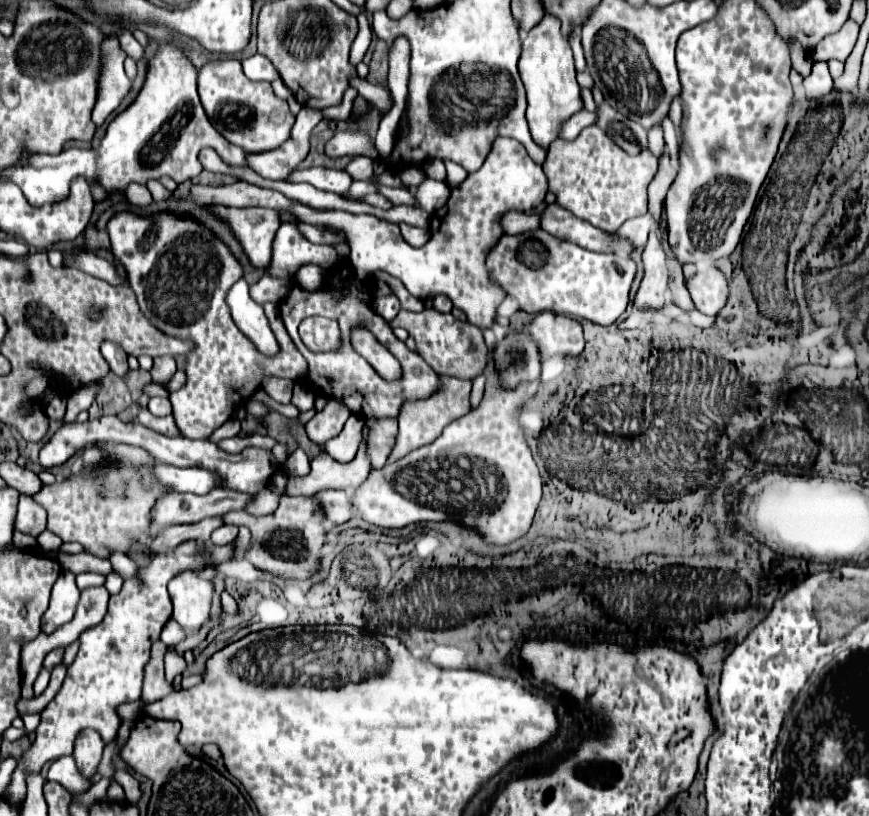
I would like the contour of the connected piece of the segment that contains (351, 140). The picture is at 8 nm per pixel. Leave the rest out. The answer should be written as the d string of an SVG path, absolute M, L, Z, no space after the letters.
M356 128L356 130L336 132L334 138L326 144L326 154L332 156L332 158L340 158L340 156L366 156L370 160L376 160L378 148L370 140L368 132Z

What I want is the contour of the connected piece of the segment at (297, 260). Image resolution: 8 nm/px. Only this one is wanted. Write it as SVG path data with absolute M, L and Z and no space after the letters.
M290 220L284 222L274 238L274 246L272 246L272 264L270 264L270 272L272 276L278 278L292 278L298 268L302 264L318 264L324 270L334 264L336 260L336 250L330 246L318 246L308 242L300 230L298 230L298 222Z

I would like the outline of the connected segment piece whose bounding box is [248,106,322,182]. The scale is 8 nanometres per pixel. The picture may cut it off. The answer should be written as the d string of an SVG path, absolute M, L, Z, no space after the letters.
M302 108L296 116L292 136L280 148L260 154L248 154L250 168L268 180L288 180L296 166L306 158L310 148L310 132L322 120L322 112L316 108Z

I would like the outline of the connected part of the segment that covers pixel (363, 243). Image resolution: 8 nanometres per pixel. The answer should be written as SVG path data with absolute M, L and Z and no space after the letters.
M496 138L482 168L478 172L468 174L468 178L458 188L452 188L452 194L444 212L440 212L438 218L432 218L434 222L430 222L430 242L424 244L422 248L412 248L403 239L397 224L378 220L368 214L310 208L298 200L286 198L278 190L260 188L244 180L236 180L234 184L218 184L218 186L190 182L188 186L188 196L198 206L208 206L210 202L224 204L224 206L266 206L266 208L290 212L300 222L328 224L328 226L342 228L350 240L348 258L360 282L368 282L380 270L402 280L406 290L420 300L428 298L430 294L432 296L446 294L454 302L454 306L458 306L466 314L468 322L482 330L494 326L496 310L506 296L506 292L502 292L498 284L488 280L486 264L484 264L488 250L504 234L498 220L504 212L512 208L530 212L532 208L544 202L546 192L548 192L548 180L542 172L542 166L538 166L526 154L522 144L510 138Z

